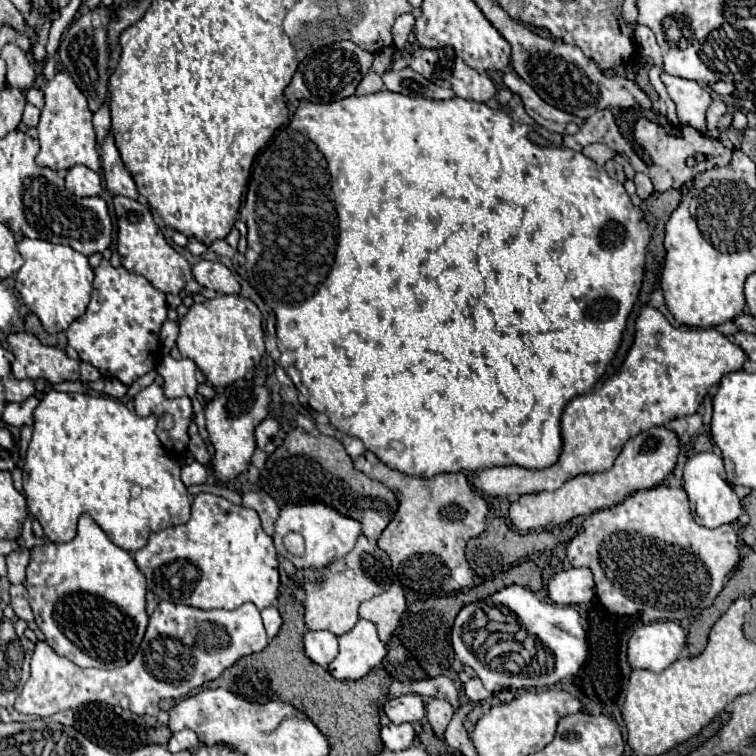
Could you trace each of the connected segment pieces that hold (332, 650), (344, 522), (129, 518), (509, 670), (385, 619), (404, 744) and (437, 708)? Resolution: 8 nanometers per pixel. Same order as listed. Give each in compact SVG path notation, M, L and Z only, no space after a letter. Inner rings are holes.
M307 631L303 645L307 657L321 667L327 667L337 657L337 635L331 631Z
M295 503L295 505L287 505L287 509L281 509L281 515L275 523L273 541L275 541L277 551L281 555L285 555L295 567L323 567L323 565L327 565L327 561L331 561L335 557L345 557L353 549L359 535L361 535L359 521L343 517L343 515L335 513L335 509L331 509L323 503ZM289 531L303 535L303 539L305 539L305 553L301 557L291 555L283 545L283 537Z
M49 391L33 411L33 437L23 465L23 489L29 513L41 523L47 539L71 541L79 515L89 513L107 537L125 551L137 551L147 543L151 531L163 531L187 523L191 499L175 463L155 435L157 417L139 417L121 401L103 395L81 395Z
M509 585L495 595L487 597L483 603L471 603L463 607L453 625L453 649L457 657L469 665L485 689L495 693L503 689L529 689L529 687L551 687L559 681L575 675L587 657L587 639L579 623L579 613L571 605L553 605L539 601L529 589L519 585ZM483 605L497 607L503 611L507 625L517 625L511 631L495 633L493 639L485 637L485 619Z
M391 585L381 595L369 601L363 601L359 607L359 617L373 621L377 625L379 639L387 643L387 639L399 625L399 619L405 609L407 609L407 601L405 601L401 585Z
M411 723L389 725L389 727L381 729L381 739L383 739L387 749L391 749L391 751L403 751L403 749L407 749L413 743L415 731L413 731Z
M433 697L427 701L427 719L429 719L429 725L433 727L433 733L437 739L443 739L451 717L453 717L453 707L445 699Z

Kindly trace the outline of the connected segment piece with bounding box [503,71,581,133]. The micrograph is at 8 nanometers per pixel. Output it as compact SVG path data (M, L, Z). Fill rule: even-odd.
M513 71L505 73L505 75L503 75L503 83L505 83L513 93L517 93L517 95L523 99L525 111L527 111L541 127L545 127L545 129L549 129L549 131L555 131L555 133L563 133L563 131L565 131L565 125L571 123L571 121L577 123L577 125L581 125L581 119L579 119L579 117L575 117L575 115L571 115L571 113L565 113L565 111L561 111L561 109L545 103L545 101L531 89L531 85L527 85L517 73L513 73Z

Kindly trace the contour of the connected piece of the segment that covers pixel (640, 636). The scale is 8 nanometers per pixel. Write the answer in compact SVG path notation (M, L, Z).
M653 621L633 631L629 637L627 659L633 669L663 671L683 651L685 631L673 621Z

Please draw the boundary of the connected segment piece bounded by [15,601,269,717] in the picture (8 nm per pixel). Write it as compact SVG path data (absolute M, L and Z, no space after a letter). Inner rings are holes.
M159 601L157 609L149 617L145 637L133 655L133 659L113 671L81 669L67 657L57 655L49 643L39 641L31 659L31 677L15 701L15 709L25 715L51 717L59 711L79 707L81 703L99 701L105 705L119 705L135 715L157 715L159 699L179 699L203 683L219 677L237 659L263 651L269 643L261 613L255 605L247 603L239 609L195 609L189 605L177 605L171 601ZM183 645L195 661L183 657Z

